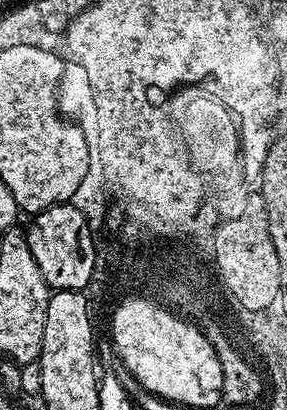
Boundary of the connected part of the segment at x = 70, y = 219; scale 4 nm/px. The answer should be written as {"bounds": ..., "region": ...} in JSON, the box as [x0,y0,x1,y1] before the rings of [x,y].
{"bounds":[26,205,92,291],"region":[[[54,205],[31,215],[30,222],[26,226],[30,256],[34,256],[34,264],[38,264],[38,272],[42,272],[49,291],[75,290],[84,285],[92,266],[92,249],[80,214]]]}

